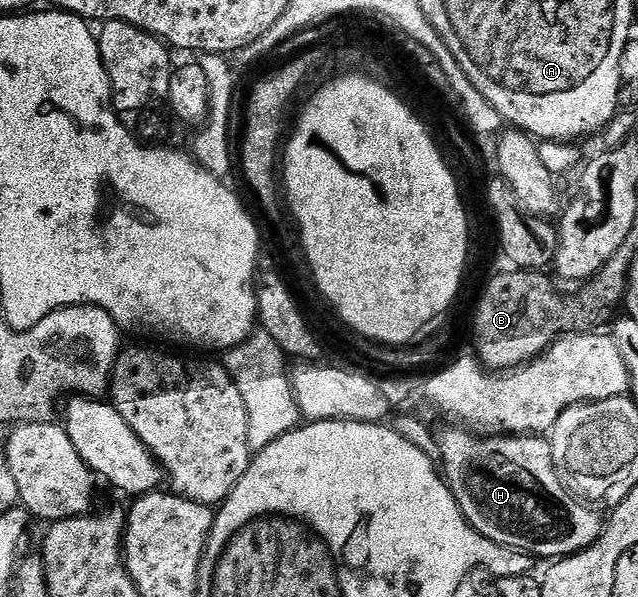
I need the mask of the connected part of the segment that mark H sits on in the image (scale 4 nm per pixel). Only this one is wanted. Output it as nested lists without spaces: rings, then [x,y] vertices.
[[[464,429],[445,430],[449,431],[437,435],[439,449],[442,450],[439,463],[443,468],[443,478],[449,484],[465,520],[484,539],[490,539],[501,547],[510,547],[538,560],[558,561],[586,550],[601,535],[602,517],[600,519],[593,512],[596,510],[592,506],[578,501],[571,494],[555,469],[549,443],[544,438],[531,435],[486,437]]]

